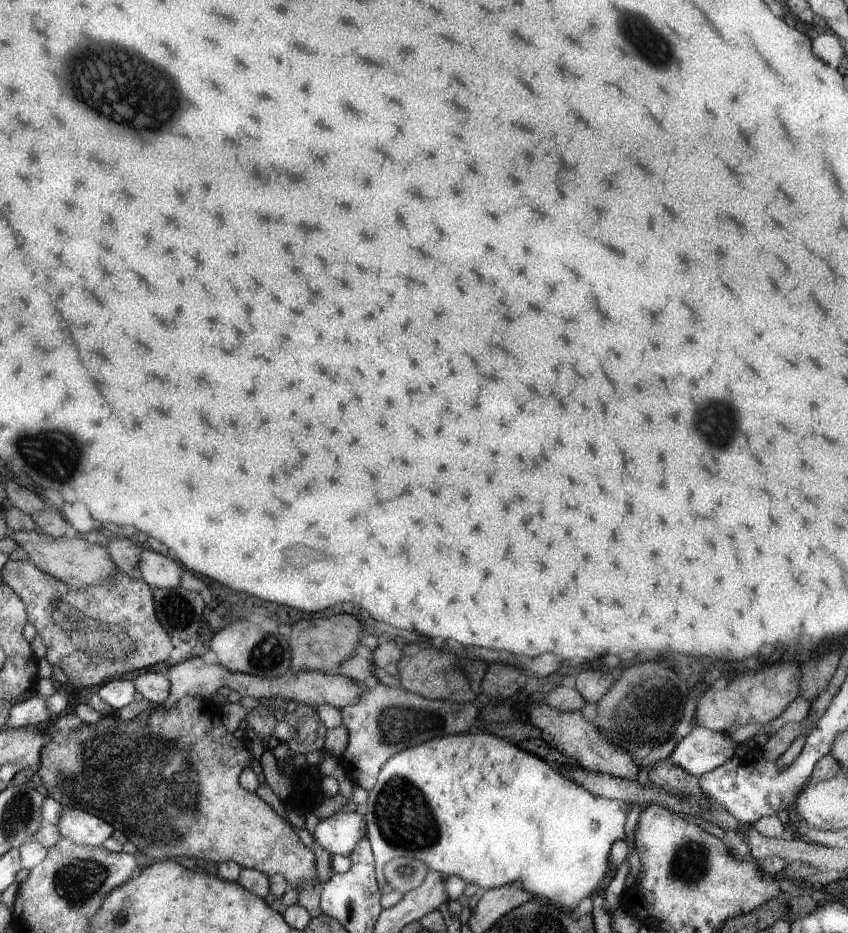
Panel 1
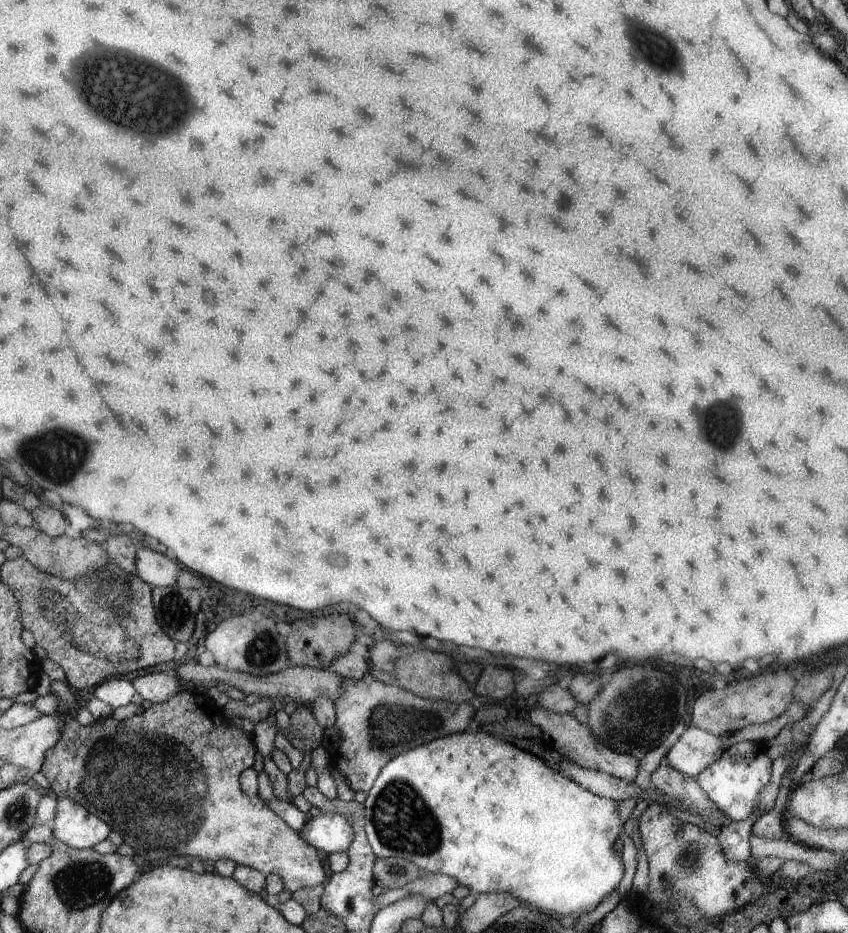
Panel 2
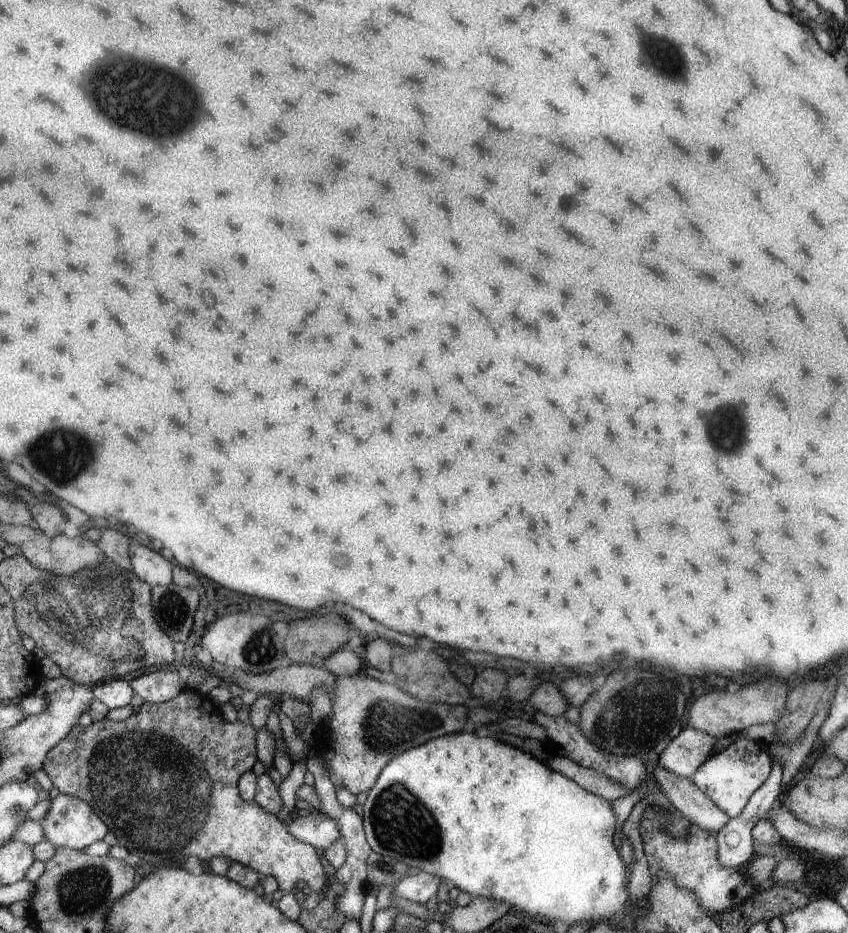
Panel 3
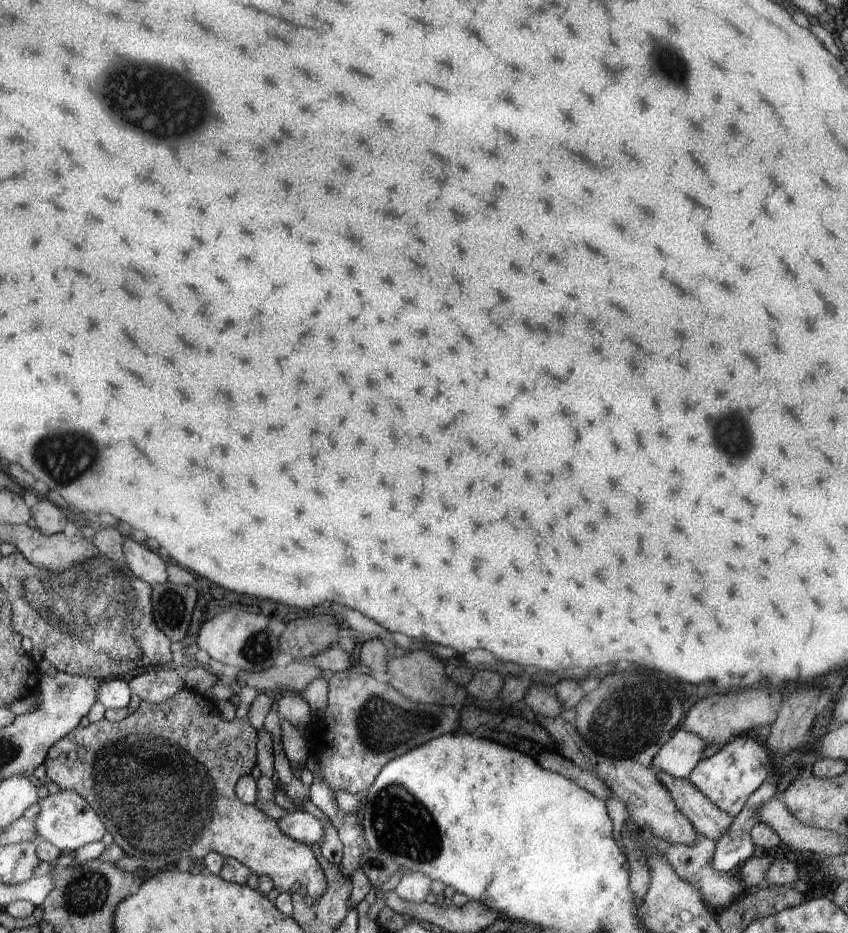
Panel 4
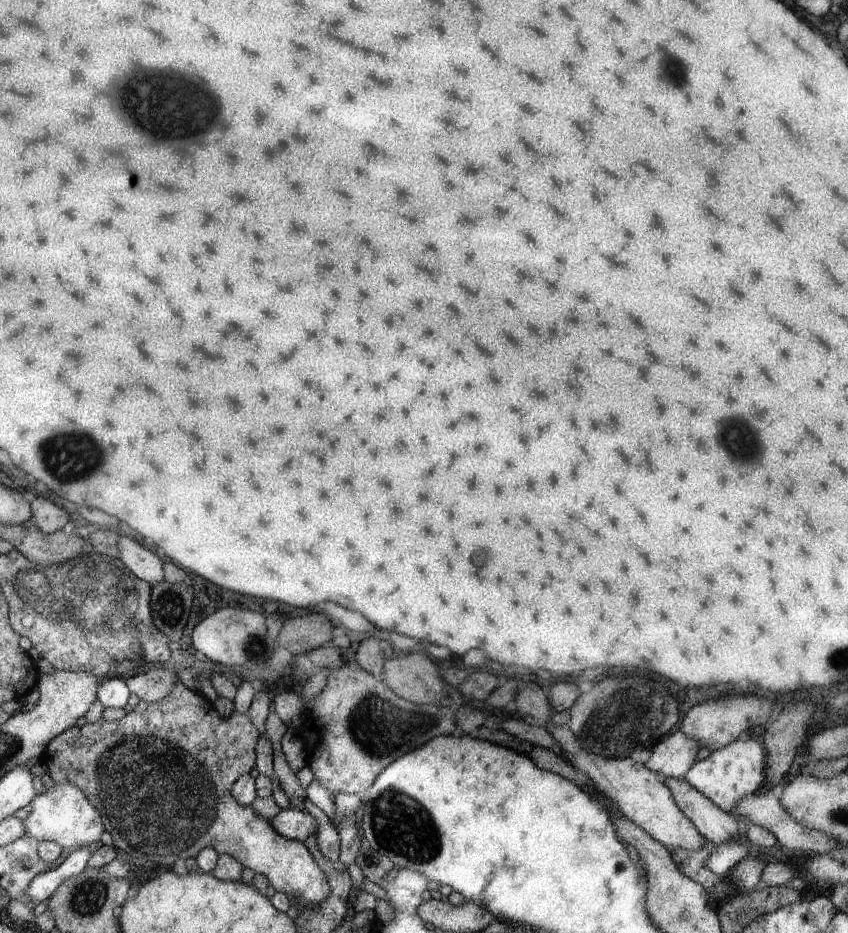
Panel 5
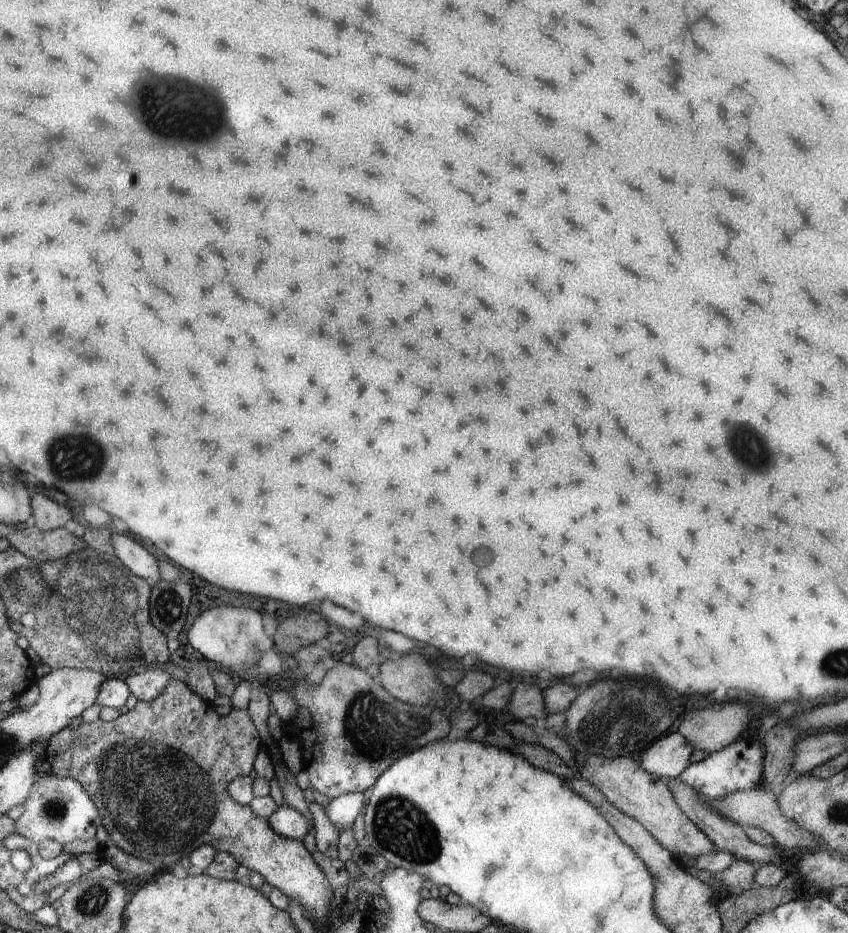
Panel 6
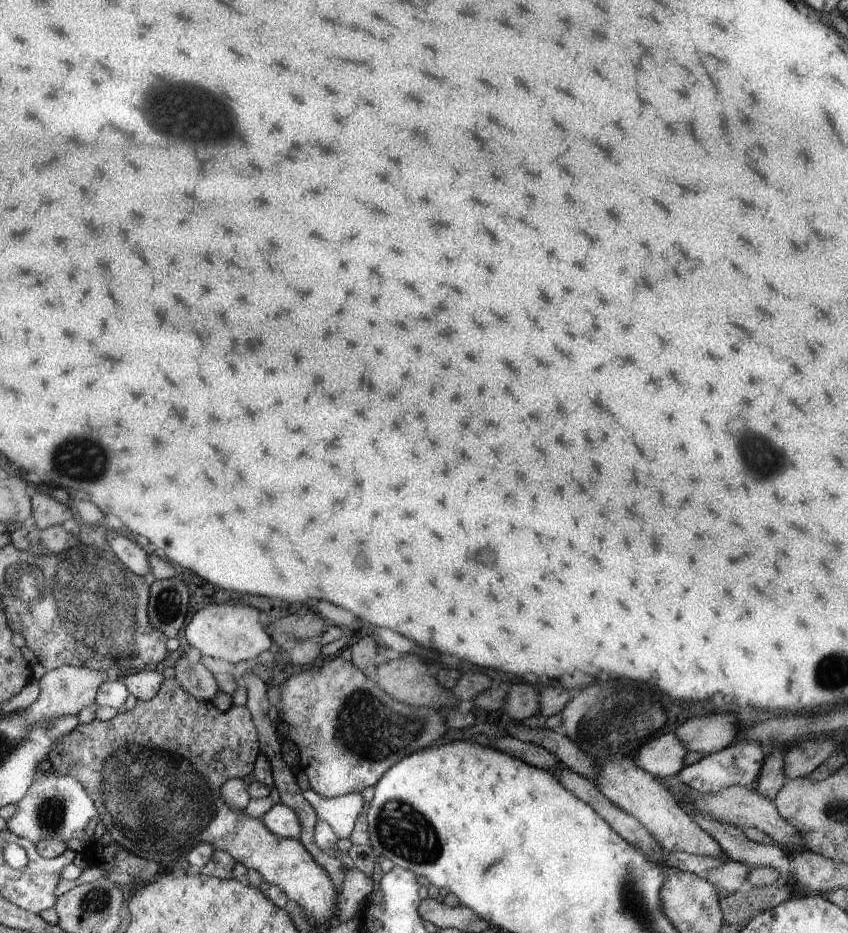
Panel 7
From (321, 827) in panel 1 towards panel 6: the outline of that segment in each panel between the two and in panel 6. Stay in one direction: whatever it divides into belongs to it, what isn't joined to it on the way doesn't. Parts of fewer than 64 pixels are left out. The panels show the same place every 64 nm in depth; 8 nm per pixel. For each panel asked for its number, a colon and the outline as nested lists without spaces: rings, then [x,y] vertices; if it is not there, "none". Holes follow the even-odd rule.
2: [[[317,814],[297,834],[325,854],[347,852],[353,840],[353,828],[341,814]]]
3: [[[311,812],[307,816],[289,816],[285,820],[285,826],[297,840],[313,846],[319,852],[327,850],[335,840],[341,840],[339,828],[335,826],[333,818],[321,812]]]
4: [[[299,808],[287,810],[279,820],[275,820],[275,824],[281,828],[283,834],[307,846],[317,844],[323,836],[323,822]]]
5: [[[293,808],[279,810],[271,818],[271,826],[279,836],[297,842],[305,842],[309,834],[315,834],[315,820],[307,812],[299,812]]]
6: [[[285,804],[279,806],[269,818],[267,818],[267,826],[271,826],[271,830],[275,834],[279,834],[281,838],[287,838],[287,840],[297,840],[297,842],[303,842],[305,834],[307,834],[307,826],[309,822],[299,816],[295,810],[287,808]]]

